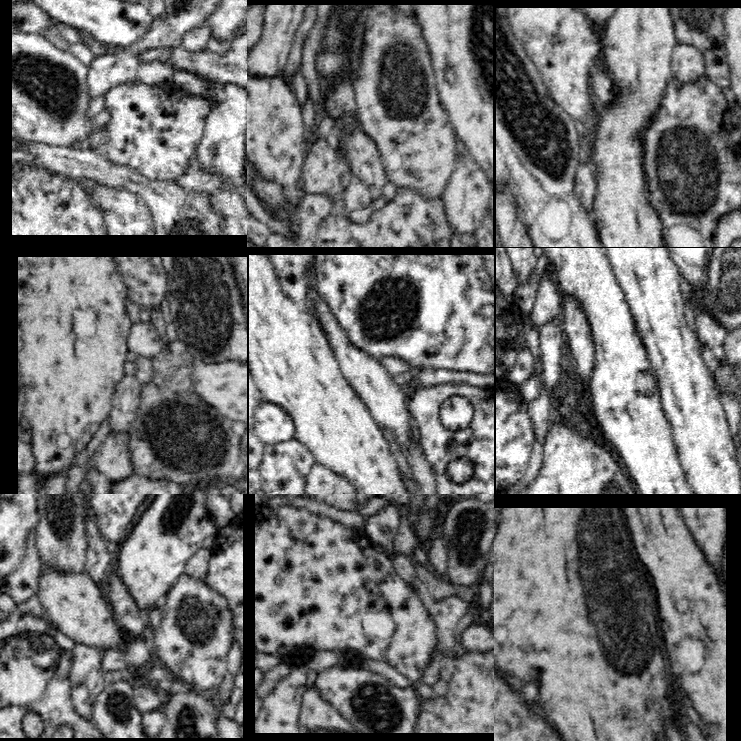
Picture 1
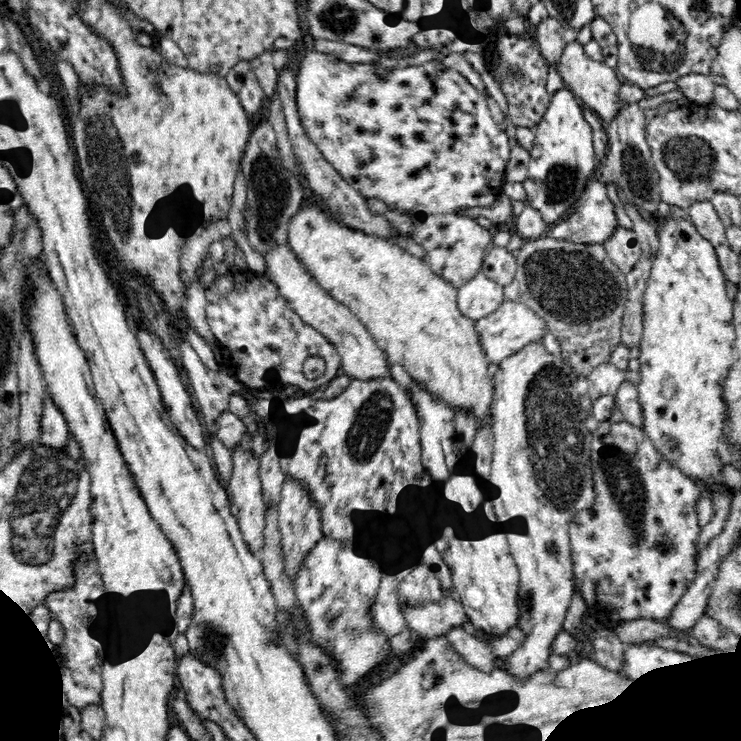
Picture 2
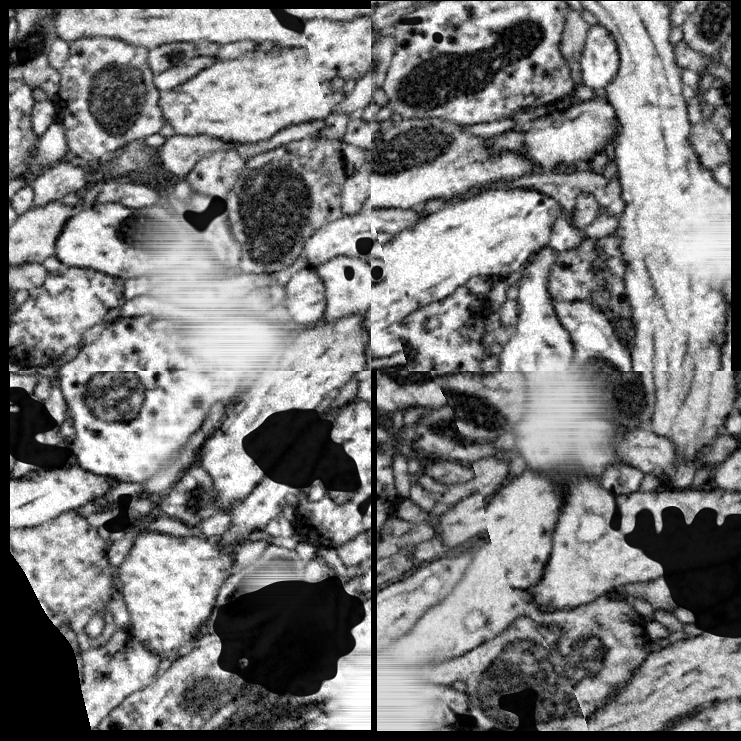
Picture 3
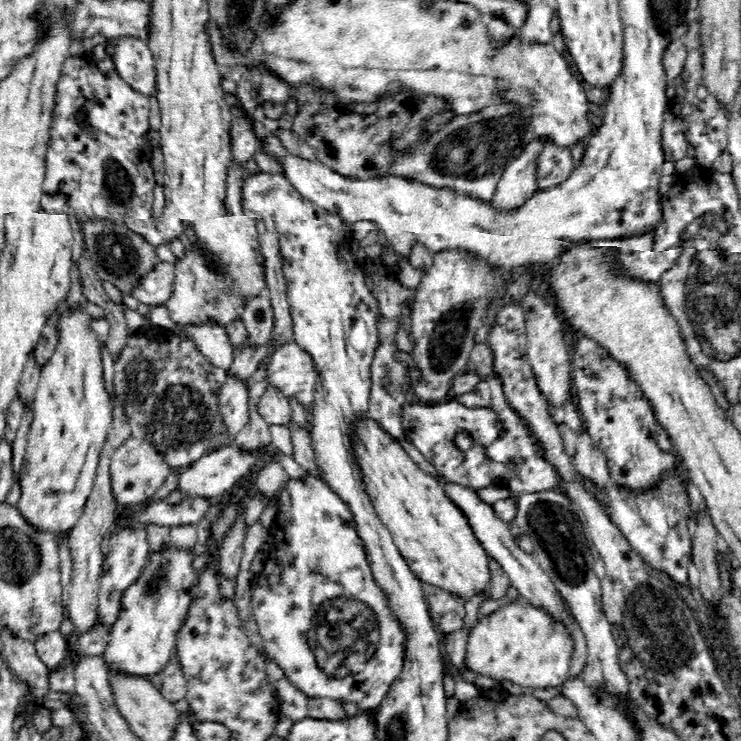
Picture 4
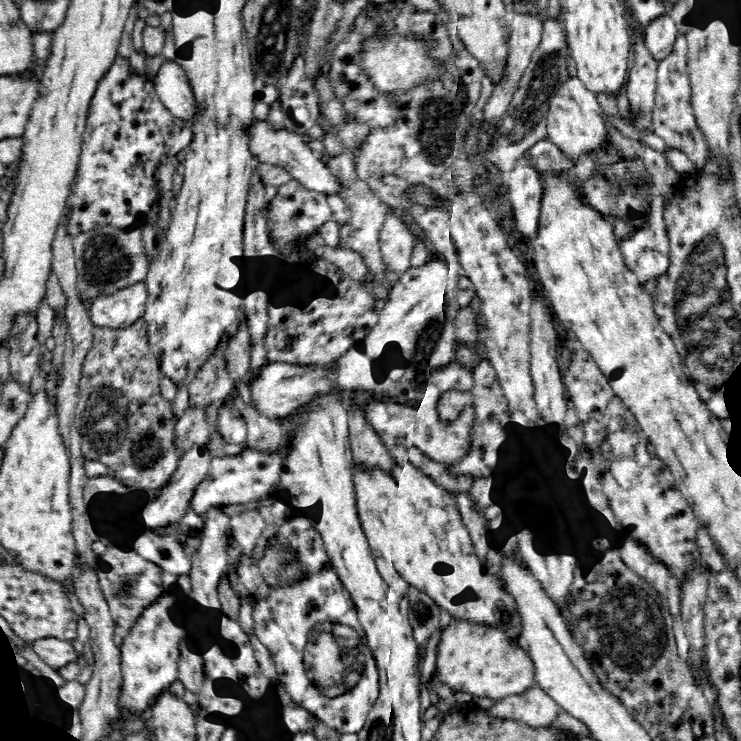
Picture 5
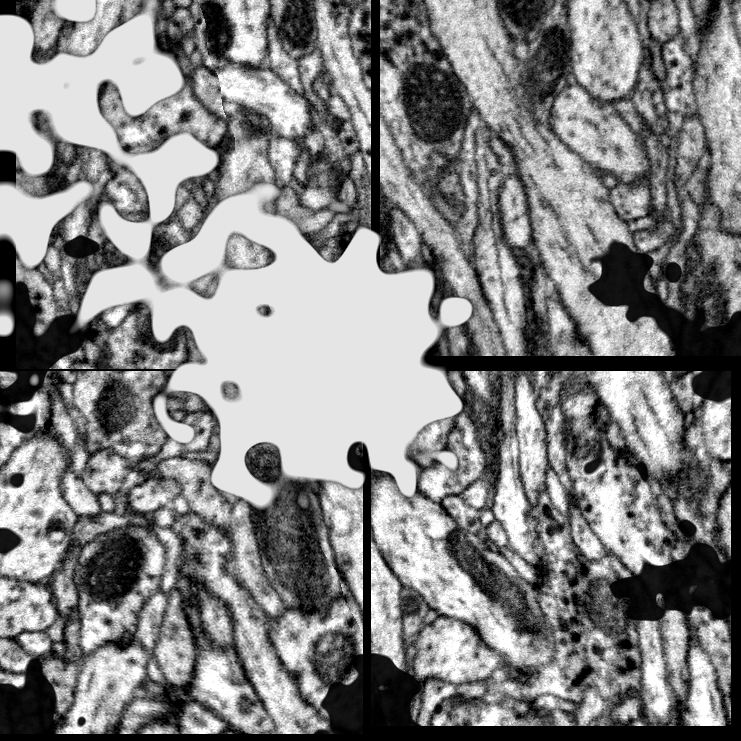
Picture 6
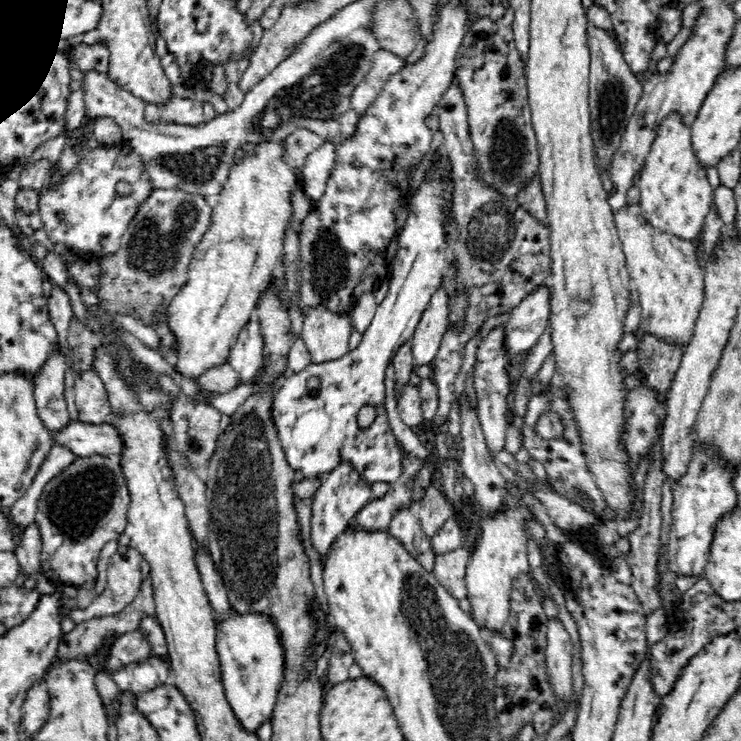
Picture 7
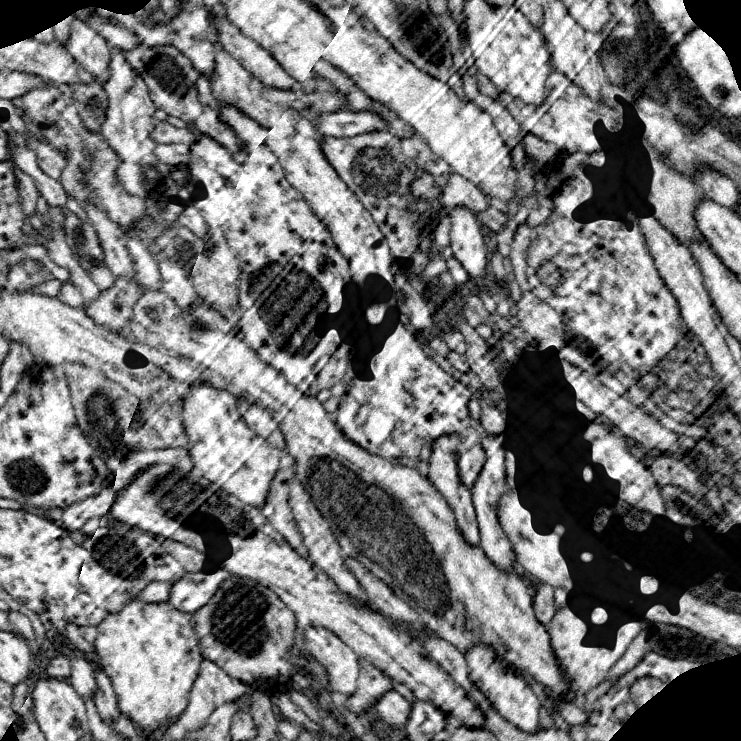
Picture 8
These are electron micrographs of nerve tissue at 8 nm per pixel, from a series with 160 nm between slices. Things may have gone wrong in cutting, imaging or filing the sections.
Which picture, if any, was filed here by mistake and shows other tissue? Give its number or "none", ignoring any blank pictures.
none

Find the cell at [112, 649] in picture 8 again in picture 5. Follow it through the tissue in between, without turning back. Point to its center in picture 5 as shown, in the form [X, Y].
[33, 520]

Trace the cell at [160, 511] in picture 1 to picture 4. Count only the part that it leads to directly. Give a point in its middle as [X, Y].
[155, 607]

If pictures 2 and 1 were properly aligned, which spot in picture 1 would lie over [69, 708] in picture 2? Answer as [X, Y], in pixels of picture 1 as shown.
[711, 81]

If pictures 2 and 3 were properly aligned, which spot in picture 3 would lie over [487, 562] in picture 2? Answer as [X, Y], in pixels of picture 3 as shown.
[523, 205]

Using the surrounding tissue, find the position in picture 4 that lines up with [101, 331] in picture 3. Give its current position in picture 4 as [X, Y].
[252, 632]

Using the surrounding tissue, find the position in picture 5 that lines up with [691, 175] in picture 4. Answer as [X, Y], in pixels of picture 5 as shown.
[691, 174]

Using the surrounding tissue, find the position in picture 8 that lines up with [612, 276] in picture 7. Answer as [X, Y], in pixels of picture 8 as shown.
[496, 132]

